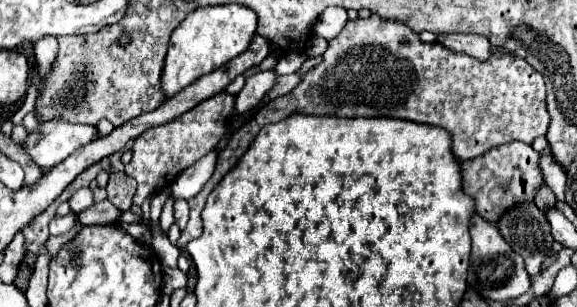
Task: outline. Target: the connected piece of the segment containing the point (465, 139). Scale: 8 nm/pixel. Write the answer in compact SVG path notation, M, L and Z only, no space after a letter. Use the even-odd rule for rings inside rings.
M357 17L329 41L323 61L291 93L263 105L233 133L225 151L217 157L211 181L189 201L191 219L179 237L179 247L201 235L201 211L207 195L249 149L261 127L277 123L295 111L337 117L397 117L439 125L453 135L453 153L467 161L499 145L511 141L533 143L535 137L545 135L551 123L545 97L547 89L541 73L523 57L515 57L501 47L491 51L487 61L479 61L439 43L423 43L419 33L395 19ZM403 39L407 39L407 45L401 45Z

